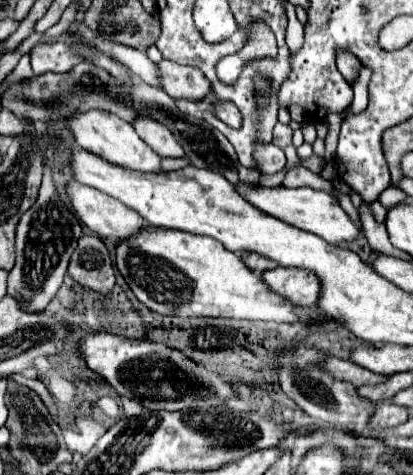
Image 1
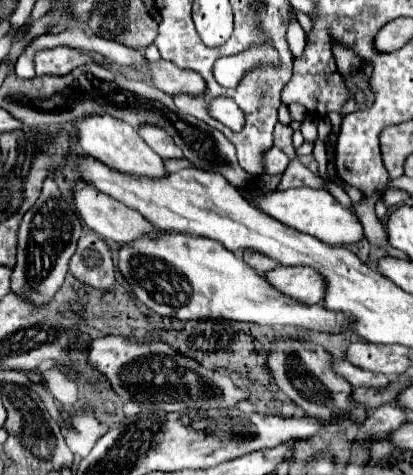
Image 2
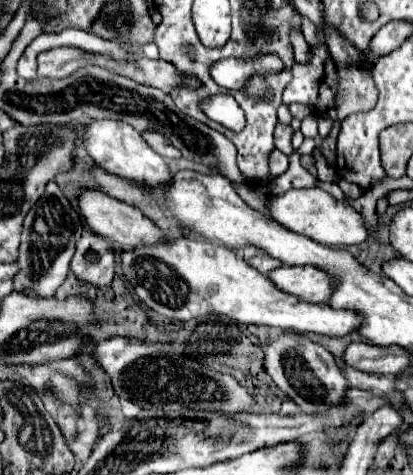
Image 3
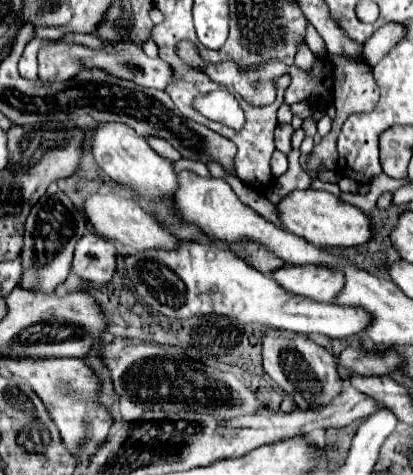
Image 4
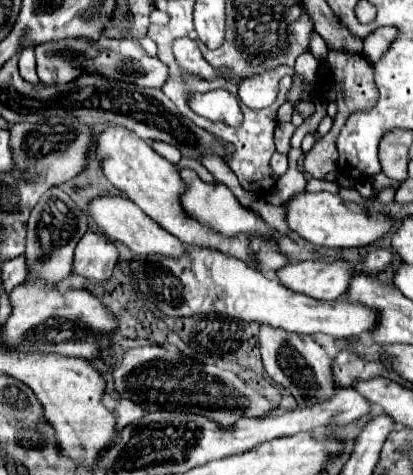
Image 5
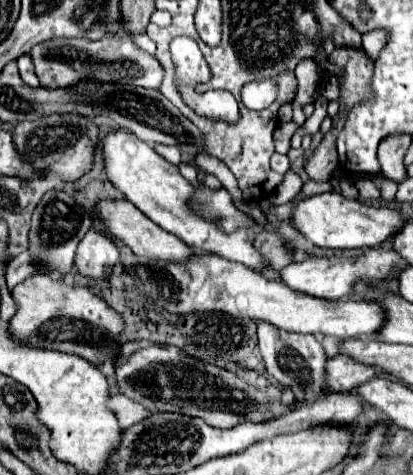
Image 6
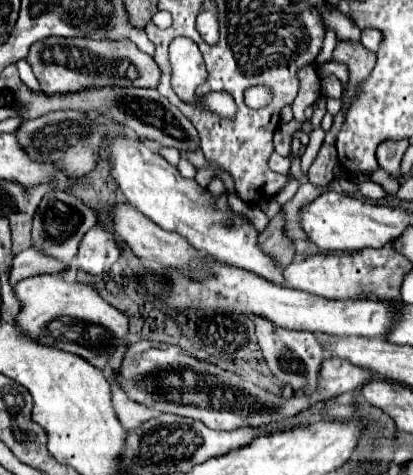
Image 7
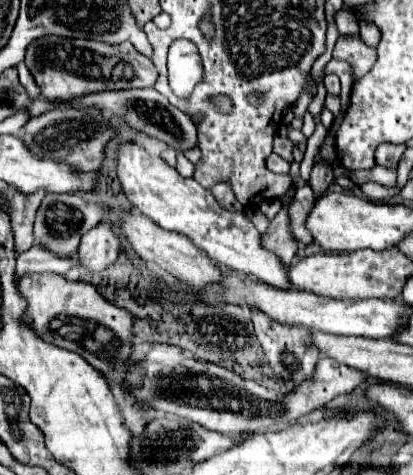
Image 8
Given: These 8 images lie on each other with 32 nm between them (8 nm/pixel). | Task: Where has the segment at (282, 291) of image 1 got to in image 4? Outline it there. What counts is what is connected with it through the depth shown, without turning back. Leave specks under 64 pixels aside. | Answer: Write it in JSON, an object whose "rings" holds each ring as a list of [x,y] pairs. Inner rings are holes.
{"rings":[[[288,264],[274,270],[272,278],[284,290],[314,302],[318,300],[332,302],[336,292],[340,292],[340,288],[344,286],[344,278],[340,276],[340,272],[314,264],[304,264],[304,266]]]}

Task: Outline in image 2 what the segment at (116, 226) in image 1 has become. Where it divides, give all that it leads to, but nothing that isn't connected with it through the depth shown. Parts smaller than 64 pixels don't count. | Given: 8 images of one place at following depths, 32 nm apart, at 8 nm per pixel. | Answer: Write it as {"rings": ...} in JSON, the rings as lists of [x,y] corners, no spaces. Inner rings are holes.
{"rings":[[[76,182],[74,190],[72,190],[72,200],[74,200],[74,206],[76,206],[80,218],[84,220],[84,224],[106,240],[114,240],[118,244],[128,244],[132,240],[140,238],[142,234],[154,232],[154,226],[148,224],[148,220],[144,220],[144,216],[140,216],[140,212],[136,212],[136,210],[128,208],[126,204],[110,198],[104,192],[98,192],[92,186],[86,186],[86,184],[80,186],[80,182]]]}

